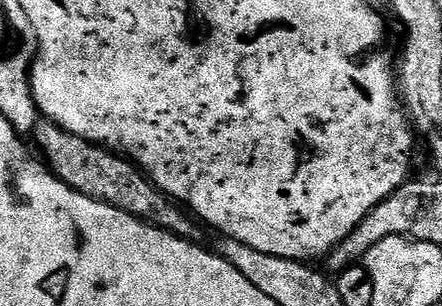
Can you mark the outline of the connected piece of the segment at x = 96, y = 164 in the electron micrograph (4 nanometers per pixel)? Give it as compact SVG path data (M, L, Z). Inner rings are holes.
M50 121L37 122L33 130L34 137L36 145L43 147L42 158L46 166L62 183L69 185L69 189L93 201L101 201L105 205L121 209L143 223L160 227L162 231L180 235L182 239L195 241L200 238L199 231L195 228L196 222L124 156L98 142L83 139L80 135L70 135Z

